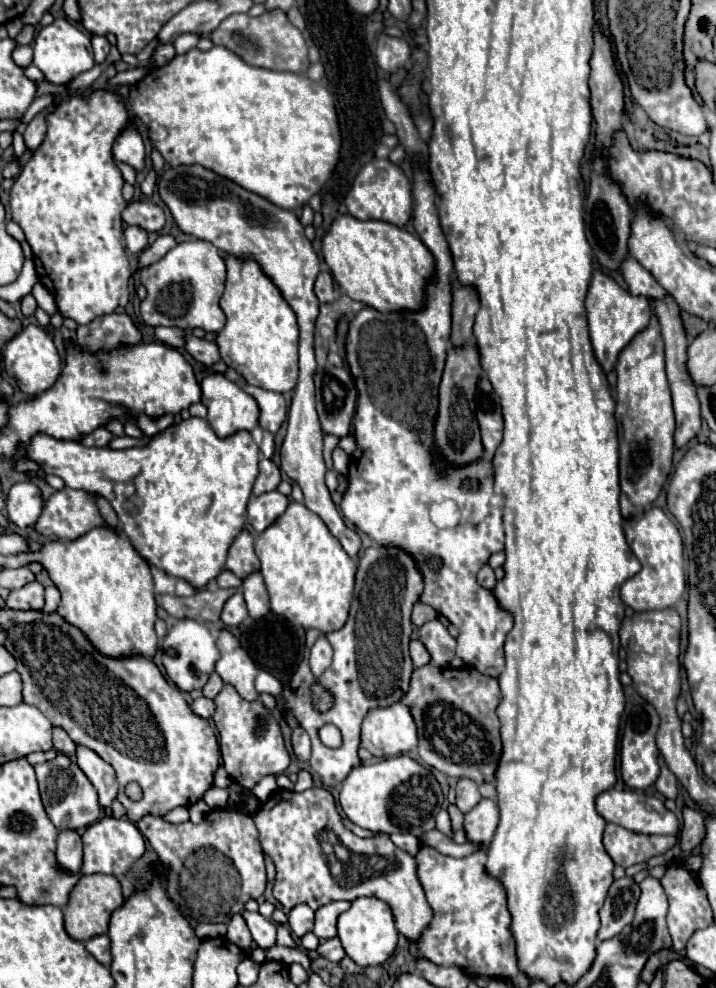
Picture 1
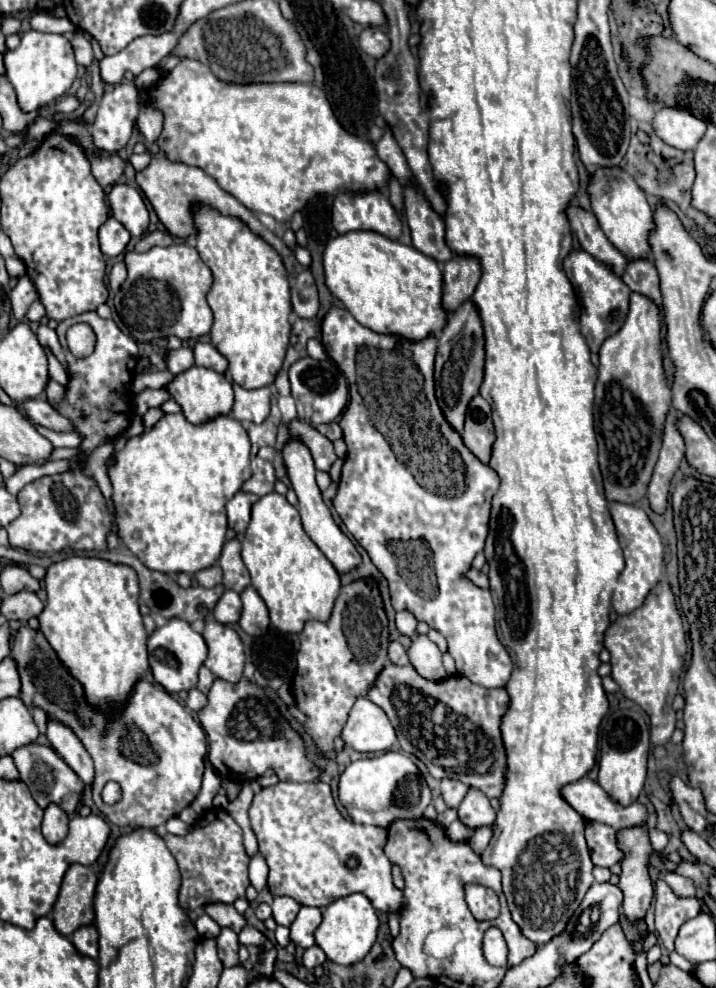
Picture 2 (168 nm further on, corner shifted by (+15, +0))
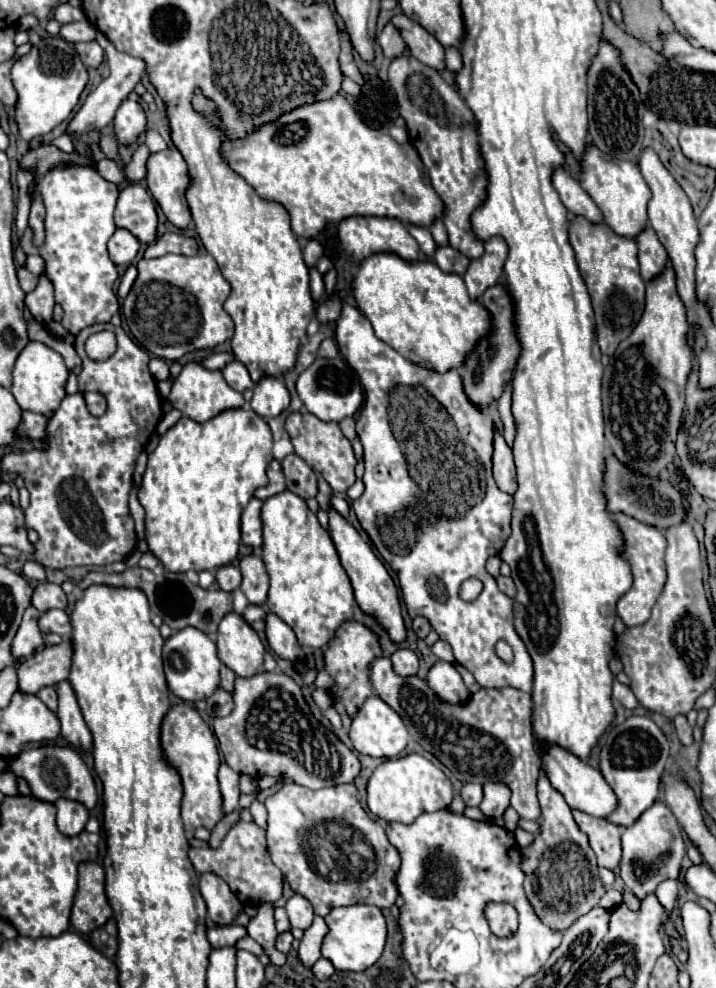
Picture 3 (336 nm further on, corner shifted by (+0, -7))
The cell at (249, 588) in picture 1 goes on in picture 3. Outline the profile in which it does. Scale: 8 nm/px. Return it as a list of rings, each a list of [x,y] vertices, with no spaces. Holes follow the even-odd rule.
[[[267,613],[267,627],[265,627],[265,635],[269,641],[269,647],[287,661],[299,661],[305,657],[305,649],[299,645],[293,629],[281,621],[277,615]]]

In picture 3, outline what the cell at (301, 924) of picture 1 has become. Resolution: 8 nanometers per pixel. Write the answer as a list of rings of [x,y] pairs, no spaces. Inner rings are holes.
[[[293,895],[287,905],[287,915],[289,915],[289,921],[291,921],[291,927],[299,927],[299,929],[307,929],[315,917],[313,913],[313,907],[311,903],[303,897],[303,895]]]

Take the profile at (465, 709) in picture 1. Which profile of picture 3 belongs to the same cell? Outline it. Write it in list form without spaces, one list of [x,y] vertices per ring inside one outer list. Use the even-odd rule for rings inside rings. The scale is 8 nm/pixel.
[[[377,657],[371,663],[371,685],[375,693],[393,707],[403,719],[409,735],[429,753],[433,753],[463,783],[499,781],[513,791],[511,807],[531,821],[539,821],[537,779],[541,759],[531,731],[531,695],[513,687],[479,689],[465,705],[443,703],[419,677],[399,677],[389,657]]]

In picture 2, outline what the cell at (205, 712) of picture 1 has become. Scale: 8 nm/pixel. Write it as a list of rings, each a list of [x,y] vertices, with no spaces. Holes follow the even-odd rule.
[[[192,688],[192,690],[190,690],[190,694],[188,694],[188,700],[186,700],[186,706],[188,706],[190,710],[198,712],[200,708],[204,708],[204,706],[206,706],[206,696],[204,696],[200,690]]]

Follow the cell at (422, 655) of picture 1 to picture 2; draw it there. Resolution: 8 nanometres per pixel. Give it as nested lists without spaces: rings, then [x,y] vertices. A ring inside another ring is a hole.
[[[390,642],[388,646],[388,656],[390,656],[390,662],[398,664],[398,666],[406,666],[408,664],[408,654],[406,650],[402,648],[400,642]]]

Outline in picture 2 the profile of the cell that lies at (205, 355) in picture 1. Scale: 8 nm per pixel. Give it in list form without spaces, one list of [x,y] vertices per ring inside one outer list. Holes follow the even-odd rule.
[[[196,342],[196,346],[192,350],[194,350],[196,366],[204,366],[204,368],[210,368],[214,372],[226,372],[228,362],[226,362],[226,358],[212,344]]]

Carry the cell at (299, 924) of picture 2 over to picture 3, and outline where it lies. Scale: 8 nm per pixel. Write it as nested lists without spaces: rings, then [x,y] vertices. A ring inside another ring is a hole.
[[[315,915],[311,927],[305,931],[305,937],[301,939],[301,945],[297,949],[297,957],[303,963],[303,967],[311,969],[315,961],[321,957],[321,943],[323,943],[325,933],[327,933],[327,925],[323,917]]]

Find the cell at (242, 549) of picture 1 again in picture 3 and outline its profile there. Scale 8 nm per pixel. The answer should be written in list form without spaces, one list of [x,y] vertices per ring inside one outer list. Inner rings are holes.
[[[247,555],[239,563],[243,573],[241,591],[245,593],[247,601],[253,605],[263,605],[267,601],[267,589],[269,589],[269,577],[263,565],[263,559],[257,555]]]

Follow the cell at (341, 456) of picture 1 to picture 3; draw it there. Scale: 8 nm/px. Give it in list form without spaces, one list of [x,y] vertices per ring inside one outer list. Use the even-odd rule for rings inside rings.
[[[291,413],[285,421],[285,429],[291,437],[295,453],[307,461],[317,473],[321,473],[335,491],[347,491],[355,483],[355,455],[349,439],[341,433],[339,423],[325,423],[311,413]]]

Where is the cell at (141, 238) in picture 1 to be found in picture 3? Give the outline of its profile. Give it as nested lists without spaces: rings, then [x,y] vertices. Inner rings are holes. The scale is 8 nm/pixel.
[[[117,229],[109,239],[109,257],[115,265],[129,265],[139,251],[139,239],[131,235],[127,229]]]

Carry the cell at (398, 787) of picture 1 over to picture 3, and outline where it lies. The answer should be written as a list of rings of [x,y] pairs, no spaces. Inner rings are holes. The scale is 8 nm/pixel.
[[[411,753],[397,759],[383,761],[371,775],[367,785],[367,803],[377,817],[411,825],[421,813],[433,813],[447,809],[453,801],[453,785],[449,777],[435,767],[427,757]]]

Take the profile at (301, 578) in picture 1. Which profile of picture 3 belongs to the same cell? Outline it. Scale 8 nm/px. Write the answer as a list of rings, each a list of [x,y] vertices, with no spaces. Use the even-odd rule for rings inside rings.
[[[281,491],[263,501],[263,561],[269,575],[267,609],[281,617],[297,635],[299,643],[323,649],[335,637],[341,623],[353,619],[353,587],[339,561],[335,543],[307,503]]]

